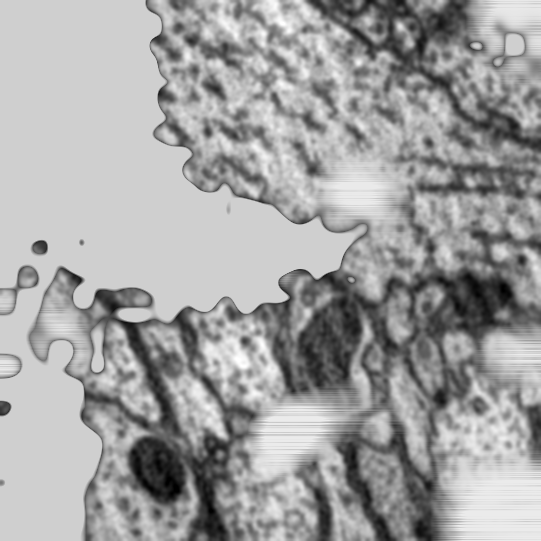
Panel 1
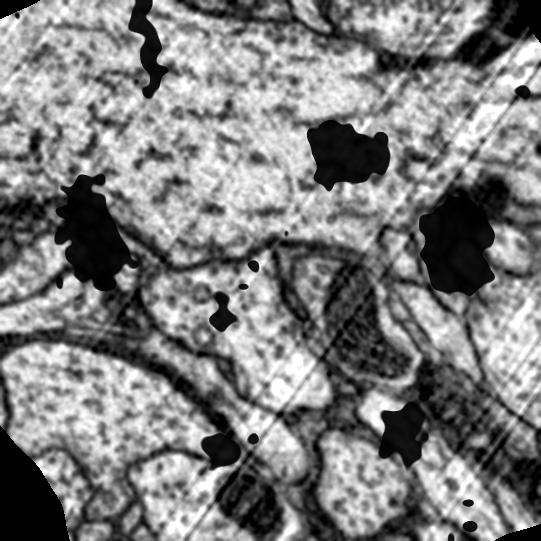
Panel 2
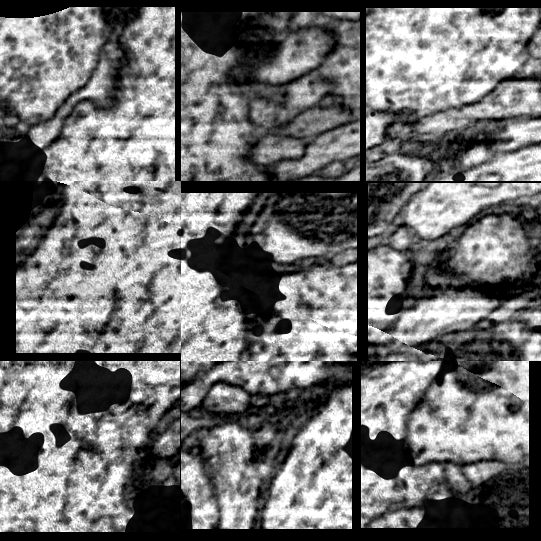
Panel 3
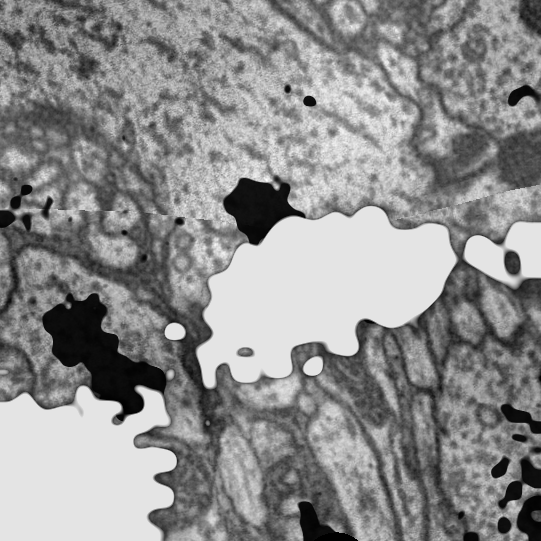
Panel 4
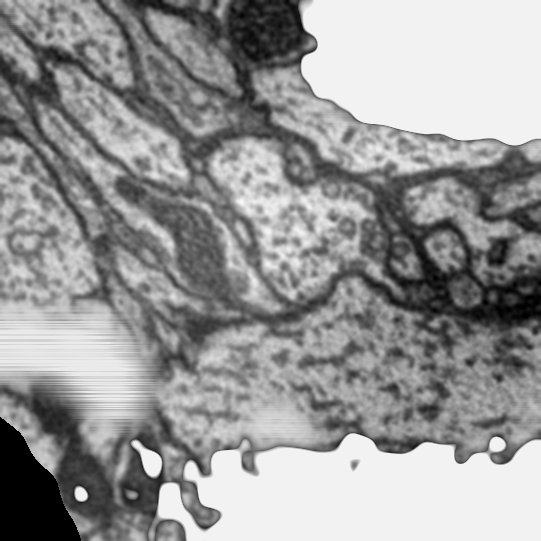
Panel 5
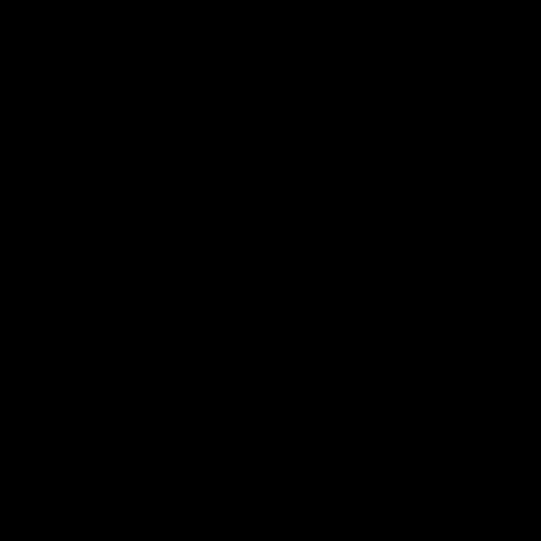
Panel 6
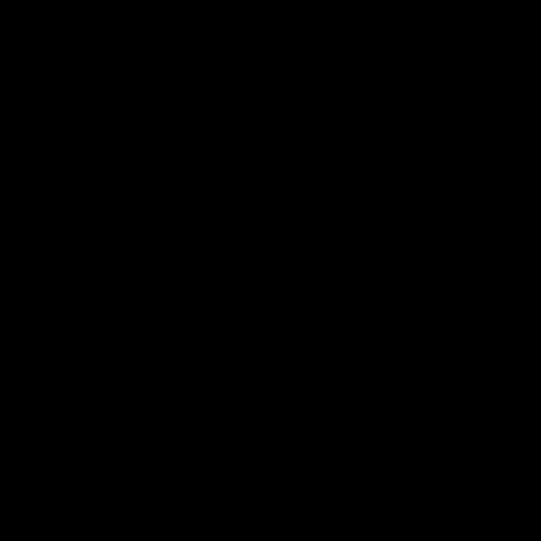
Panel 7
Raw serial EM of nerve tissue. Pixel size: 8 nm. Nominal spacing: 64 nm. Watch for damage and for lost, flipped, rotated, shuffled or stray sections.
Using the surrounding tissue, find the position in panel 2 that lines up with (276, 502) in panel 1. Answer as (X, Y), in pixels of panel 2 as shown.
(366, 481)

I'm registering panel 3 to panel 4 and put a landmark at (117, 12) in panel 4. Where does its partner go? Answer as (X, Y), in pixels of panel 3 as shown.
(32, 416)

